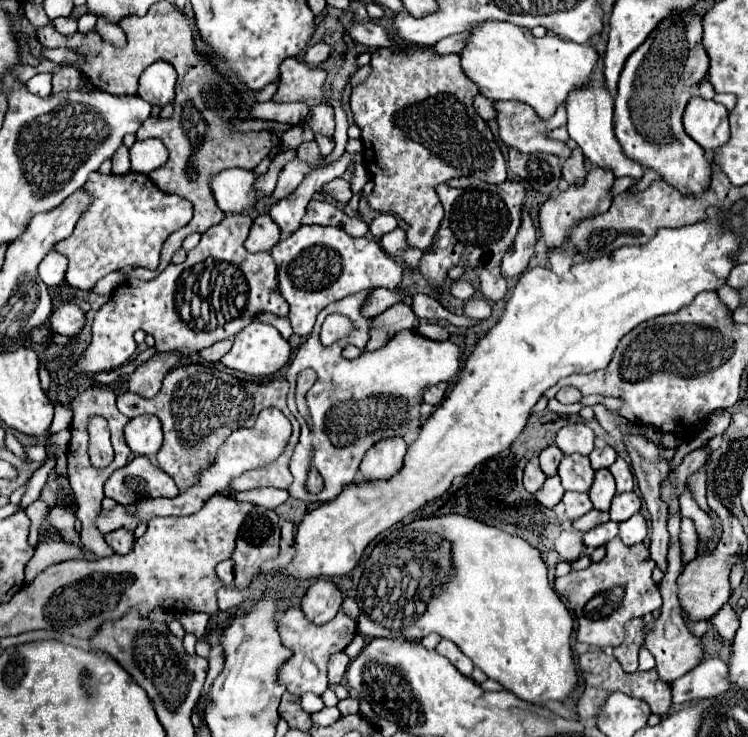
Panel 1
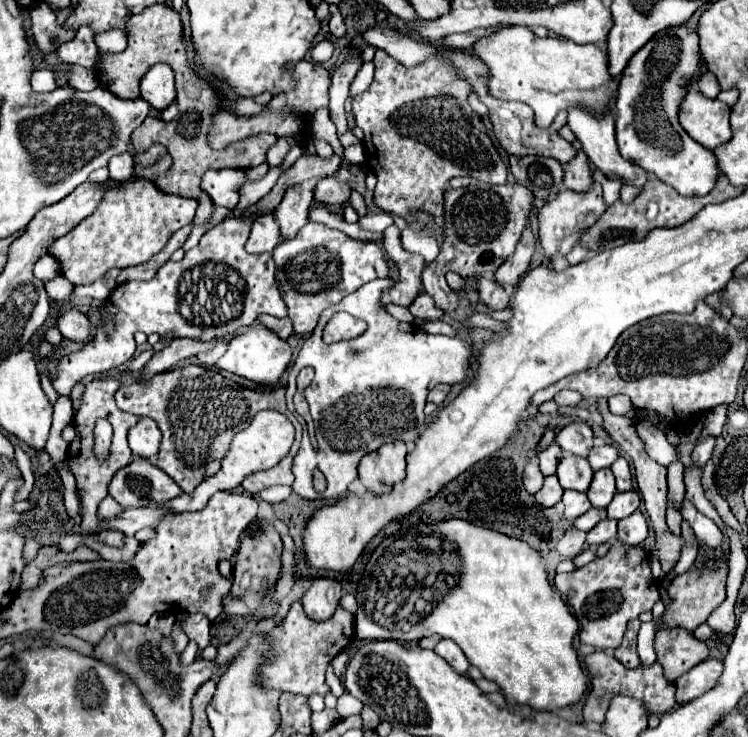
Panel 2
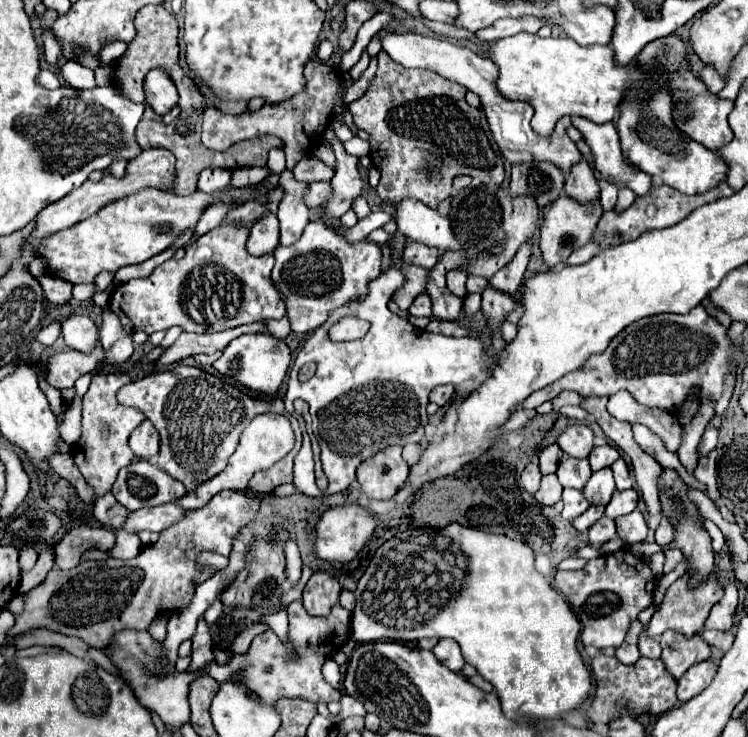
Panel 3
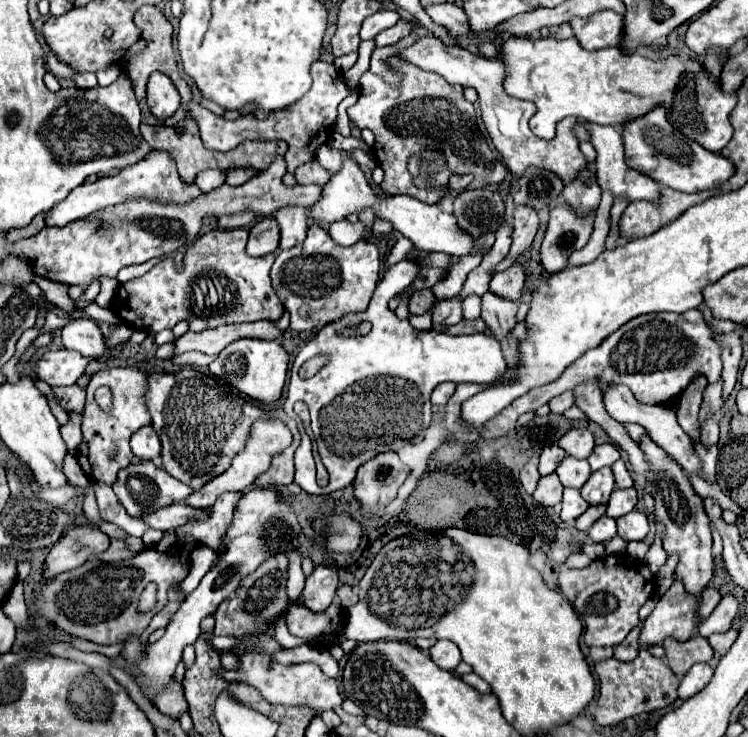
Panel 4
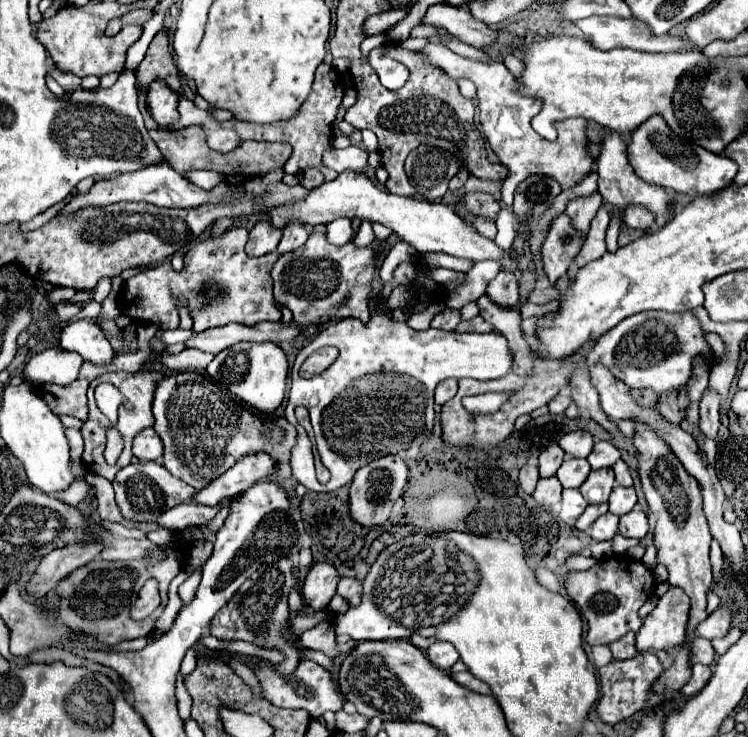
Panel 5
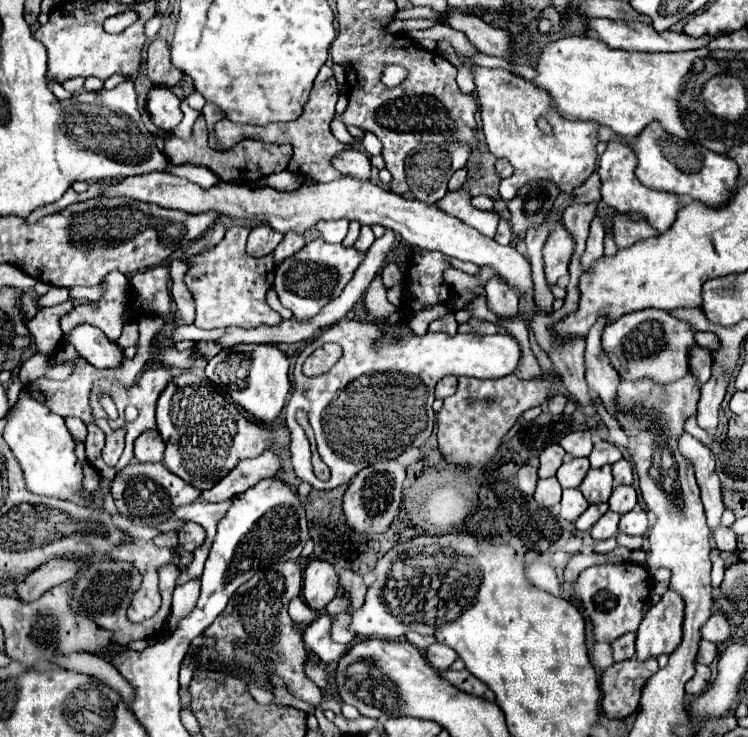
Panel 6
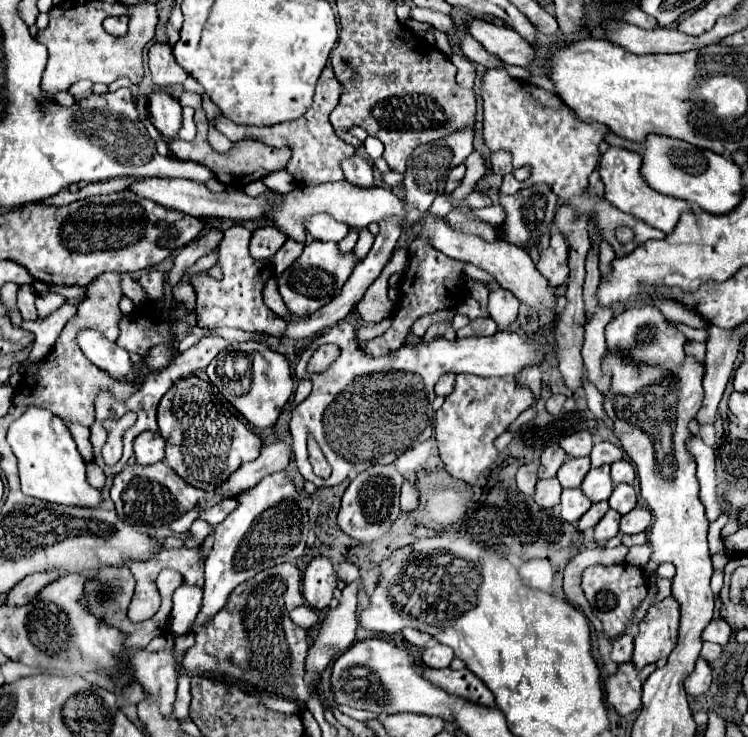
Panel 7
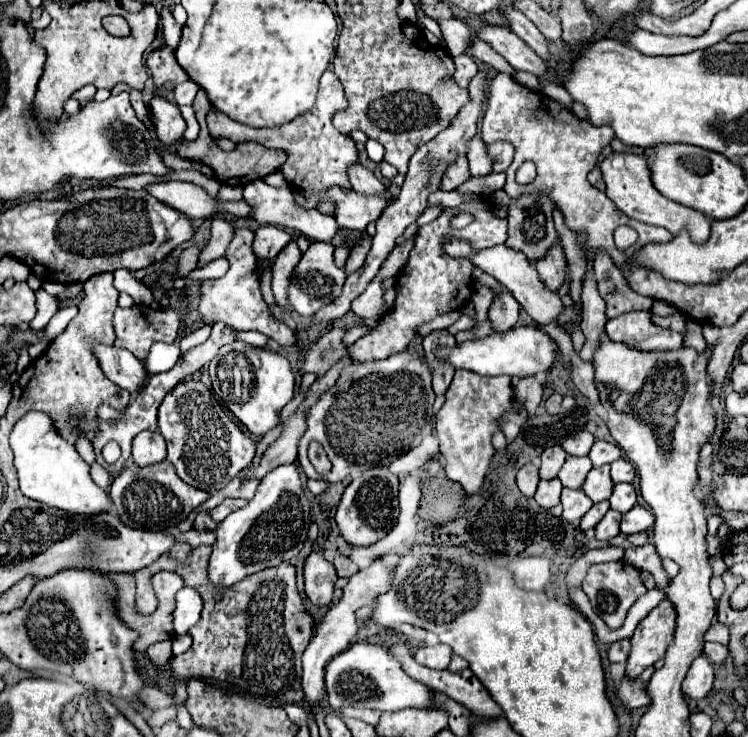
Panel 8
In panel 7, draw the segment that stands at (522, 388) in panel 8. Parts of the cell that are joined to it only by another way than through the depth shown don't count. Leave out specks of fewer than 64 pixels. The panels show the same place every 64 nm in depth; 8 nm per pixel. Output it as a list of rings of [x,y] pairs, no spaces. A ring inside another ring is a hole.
[[[532,366],[532,368],[522,370],[522,372],[516,376],[516,382],[518,382],[518,384],[528,384],[528,388],[532,388],[536,401],[539,400],[541,395],[542,380],[541,372],[538,366]]]

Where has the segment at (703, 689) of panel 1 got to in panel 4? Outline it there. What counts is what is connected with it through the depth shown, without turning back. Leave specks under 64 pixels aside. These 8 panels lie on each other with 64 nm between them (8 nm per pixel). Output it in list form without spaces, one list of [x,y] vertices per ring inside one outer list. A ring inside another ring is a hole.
[[[694,664],[682,678],[680,688],[678,688],[678,696],[682,700],[688,700],[690,696],[698,694],[712,678],[712,668],[708,664]]]

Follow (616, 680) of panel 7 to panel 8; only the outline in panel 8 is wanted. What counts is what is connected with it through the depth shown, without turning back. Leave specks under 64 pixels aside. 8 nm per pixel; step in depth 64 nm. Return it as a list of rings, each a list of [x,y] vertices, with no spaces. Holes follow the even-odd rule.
[[[648,668],[640,678],[636,678],[634,682],[628,682],[624,678],[624,684],[618,688],[618,698],[620,702],[626,706],[626,708],[642,708],[642,706],[648,706],[650,704],[650,696],[646,692],[648,688],[648,680],[652,678],[654,674],[654,668]]]

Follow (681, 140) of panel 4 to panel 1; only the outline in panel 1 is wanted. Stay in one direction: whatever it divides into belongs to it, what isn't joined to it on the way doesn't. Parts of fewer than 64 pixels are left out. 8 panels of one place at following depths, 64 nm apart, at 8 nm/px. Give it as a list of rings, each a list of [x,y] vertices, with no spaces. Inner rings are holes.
[[[686,12],[664,20],[648,40],[630,54],[620,74],[614,102],[614,132],[622,152],[640,166],[660,174],[682,194],[708,190],[712,164],[706,152],[682,126],[684,108],[692,96],[692,86],[708,74],[708,56],[702,46],[702,14]]]

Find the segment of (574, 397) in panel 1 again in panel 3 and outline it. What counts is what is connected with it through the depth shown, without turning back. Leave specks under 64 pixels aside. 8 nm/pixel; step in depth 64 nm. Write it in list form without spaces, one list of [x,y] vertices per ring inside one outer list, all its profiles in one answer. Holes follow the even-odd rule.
[[[564,390],[564,392],[560,392],[558,396],[556,396],[556,400],[552,400],[552,408],[558,412],[562,406],[568,406],[568,404],[580,404],[580,394],[578,392],[568,392],[568,390]]]

